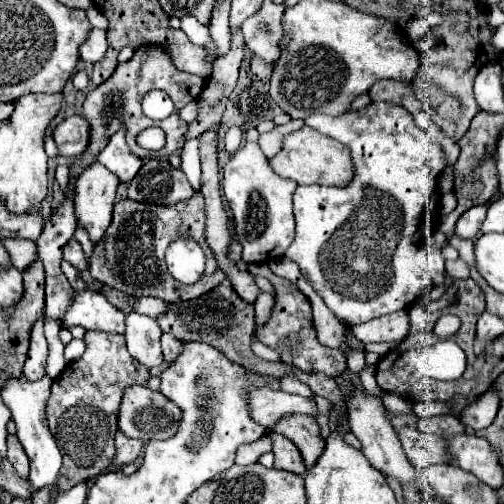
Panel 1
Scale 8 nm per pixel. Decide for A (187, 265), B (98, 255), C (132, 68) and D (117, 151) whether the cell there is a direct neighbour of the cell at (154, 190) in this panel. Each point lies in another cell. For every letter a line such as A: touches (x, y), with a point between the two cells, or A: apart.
A: apart
B: touches (160, 204)
C: touches (156, 157)
D: touches (137, 172)

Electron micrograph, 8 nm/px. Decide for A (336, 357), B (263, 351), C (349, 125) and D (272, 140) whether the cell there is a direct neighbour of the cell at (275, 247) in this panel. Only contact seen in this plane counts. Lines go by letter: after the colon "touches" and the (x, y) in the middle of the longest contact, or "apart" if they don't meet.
A: touches (258, 262)
B: apart
C: touches (294, 221)
D: touches (262, 151)

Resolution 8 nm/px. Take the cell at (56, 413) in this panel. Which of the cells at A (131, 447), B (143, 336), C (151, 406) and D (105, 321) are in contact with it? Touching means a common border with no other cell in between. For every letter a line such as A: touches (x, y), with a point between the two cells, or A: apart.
A: touches (115, 448)
B: touches (131, 354)
C: touches (122, 399)
D: touches (106, 331)

